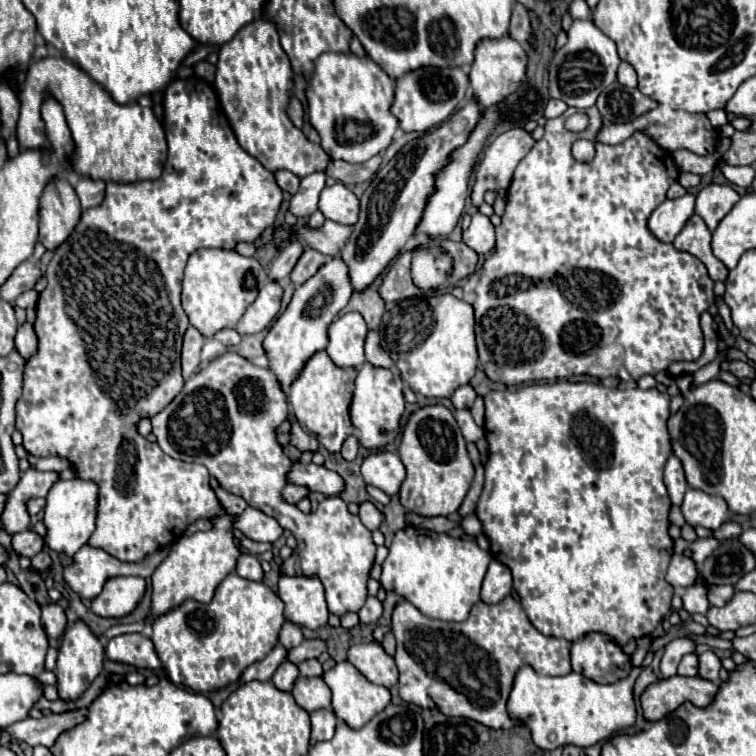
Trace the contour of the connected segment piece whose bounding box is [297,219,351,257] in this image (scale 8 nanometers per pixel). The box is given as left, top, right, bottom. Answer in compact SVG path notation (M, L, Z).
M329 219L325 221L325 225L321 229L303 227L297 231L297 237L303 239L305 245L309 245L329 257L335 257L339 253L339 249L345 245L349 235L351 235L349 225L341 225L341 223L335 223Z

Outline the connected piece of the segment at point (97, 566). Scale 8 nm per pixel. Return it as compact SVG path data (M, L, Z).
M83 545L83 547L73 555L73 563L65 567L65 573L63 573L63 575L65 575L67 585L69 585L79 597L83 597L83 599L95 599L95 597L101 593L101 589L103 589L103 585L105 585L105 581L107 581L109 577L119 577L119 575L151 577L151 573L153 573L155 567L163 561L165 555L167 555L167 549L159 549L157 553L151 553L149 557L145 557L145 559L139 561L139 563L123 563L123 561L111 557L109 553L105 553L103 549L95 549L95 547L91 547L91 545Z

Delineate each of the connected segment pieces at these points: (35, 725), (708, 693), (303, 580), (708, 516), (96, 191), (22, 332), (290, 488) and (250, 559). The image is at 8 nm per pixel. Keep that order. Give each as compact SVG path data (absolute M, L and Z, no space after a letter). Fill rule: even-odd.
M79 707L75 711L63 711L63 713L51 713L39 719L23 719L13 723L11 727L5 727L13 737L29 743L31 747L35 745L45 745L53 747L57 737L75 725L83 723L87 719L87 707Z
M669 677L651 683L641 693L641 707L647 721L659 721L675 711L681 703L691 701L697 707L707 707L717 693L717 685L701 677Z
M279 577L279 597L285 603L285 619L299 627L319 629L327 625L327 603L317 577Z
M687 489L681 503L681 513L691 527L701 525L707 529L719 529L725 521L729 521L729 509L725 501L697 489Z
M79 177L75 183L75 193L81 201L81 209L89 209L93 205L99 205L101 197L105 197L105 183L93 181L91 177Z
M23 323L23 325L17 329L15 347L17 347L17 351L19 351L25 359L29 359L31 355L37 353L37 335L35 335L31 323Z
M285 485L281 491L281 497L287 503L297 503L299 499L303 499L307 495L309 495L309 489L301 489L299 485Z
M243 553L239 559L237 559L237 565L235 565L235 573L243 579L251 579L251 581L261 581L263 577L263 569L261 569L261 563L255 555L249 555L249 553Z

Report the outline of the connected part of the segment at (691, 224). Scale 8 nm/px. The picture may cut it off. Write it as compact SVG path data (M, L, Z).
M691 215L685 227L679 231L679 235L673 241L675 249L687 251L695 255L705 267L713 281L725 281L727 267L713 255L711 251L711 231L707 229L705 221L701 221L699 215Z

